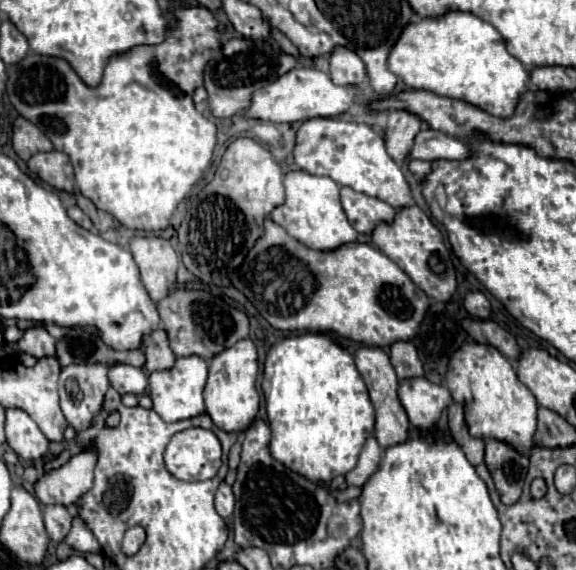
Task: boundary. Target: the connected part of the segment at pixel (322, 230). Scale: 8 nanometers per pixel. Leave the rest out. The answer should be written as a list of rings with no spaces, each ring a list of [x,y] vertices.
[[[288,171],[284,175],[284,187],[286,187],[286,201],[274,207],[270,217],[278,225],[282,225],[294,239],[304,243],[306,247],[320,251],[332,251],[342,243],[356,241],[358,233],[348,223],[346,213],[340,205],[338,183],[334,183],[330,177],[316,177],[306,171]]]

